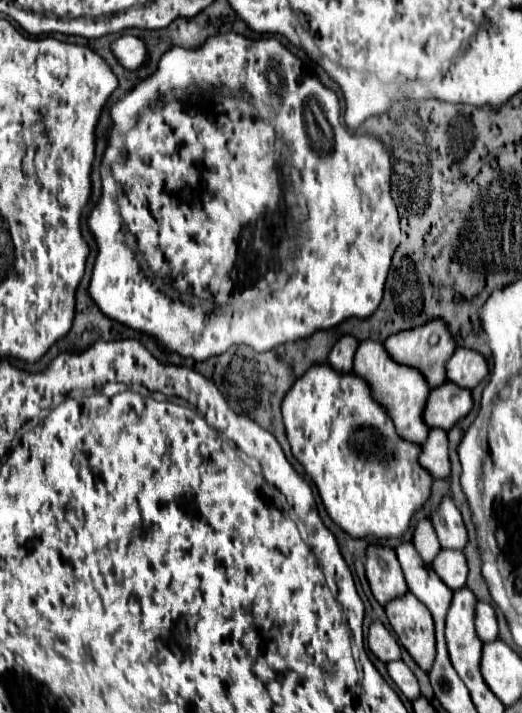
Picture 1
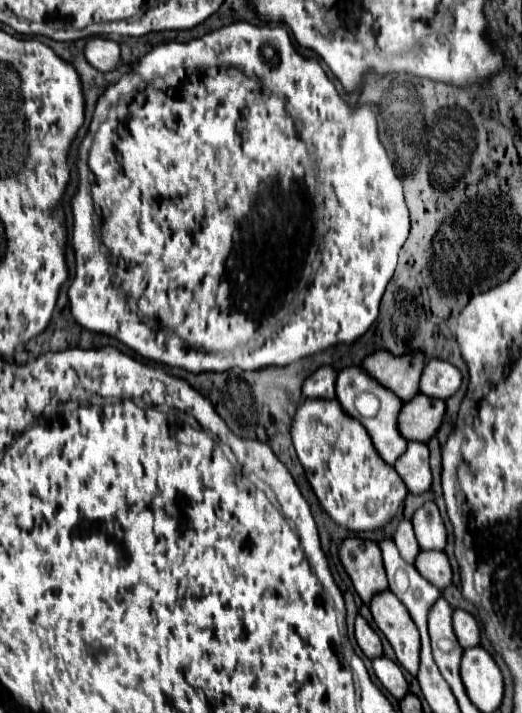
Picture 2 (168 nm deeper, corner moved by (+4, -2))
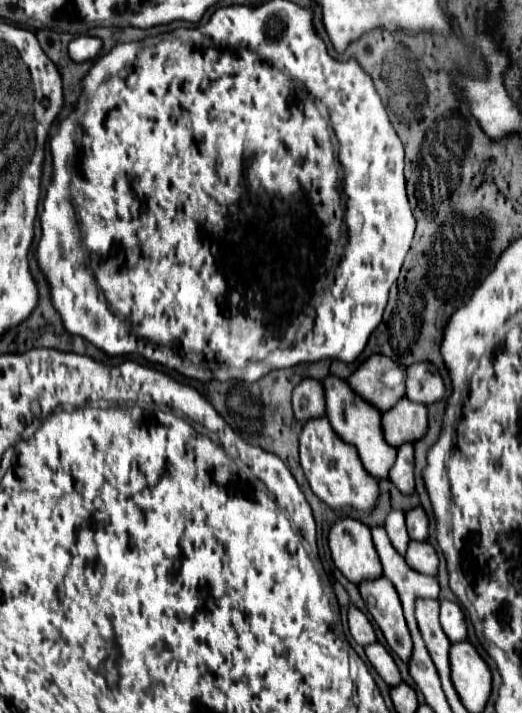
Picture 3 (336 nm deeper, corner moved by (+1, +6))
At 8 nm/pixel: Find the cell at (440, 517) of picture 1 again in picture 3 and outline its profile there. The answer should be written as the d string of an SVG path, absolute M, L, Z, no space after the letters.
M422 506L406 512L406 526L408 526L408 534L412 540L428 540L430 520L428 520L428 514Z

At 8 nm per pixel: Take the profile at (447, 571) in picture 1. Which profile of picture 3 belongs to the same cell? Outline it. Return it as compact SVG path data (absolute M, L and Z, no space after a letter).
M412 540L408 544L408 552L406 552L404 558L406 558L406 562L414 570L418 570L422 574L428 574L428 576L436 576L438 574L440 560L438 560L436 548L430 542L416 542L416 540Z

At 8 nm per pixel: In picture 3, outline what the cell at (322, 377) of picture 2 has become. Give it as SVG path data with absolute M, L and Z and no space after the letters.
M304 378L296 388L292 396L294 416L300 422L306 422L308 418L324 416L324 386L316 378Z

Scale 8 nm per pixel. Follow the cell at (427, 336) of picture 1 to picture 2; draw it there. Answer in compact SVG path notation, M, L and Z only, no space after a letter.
M377 350L365 358L361 368L375 378L387 390L393 390L401 402L409 402L409 398L419 394L419 378L425 364L423 354L395 358L385 350Z

